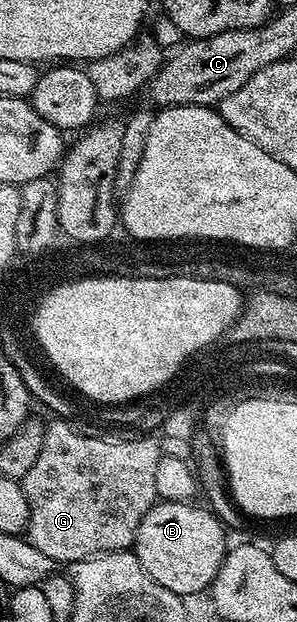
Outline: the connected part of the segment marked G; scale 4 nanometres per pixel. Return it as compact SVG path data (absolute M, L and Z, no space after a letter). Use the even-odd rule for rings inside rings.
M53 420L57 422L49 422L45 427L45 439L43 440L43 448L39 452L39 460L35 460L31 472L27 472L25 478L20 479L23 492L27 496L27 504L29 505L29 525L27 527L27 541L35 544L35 548L39 548L39 552L51 556L51 560L55 564L72 564L82 562L88 558L93 558L96 554L116 555L117 550L125 552L130 549L137 541L137 529L143 520L143 516L147 516L149 509L158 501L157 489L155 488L155 468L159 468L159 460L161 459L161 444L155 437L153 438L137 438L141 436L123 436L127 438L96 438L93 434L80 434L77 430L72 430L68 426L68 421Z

